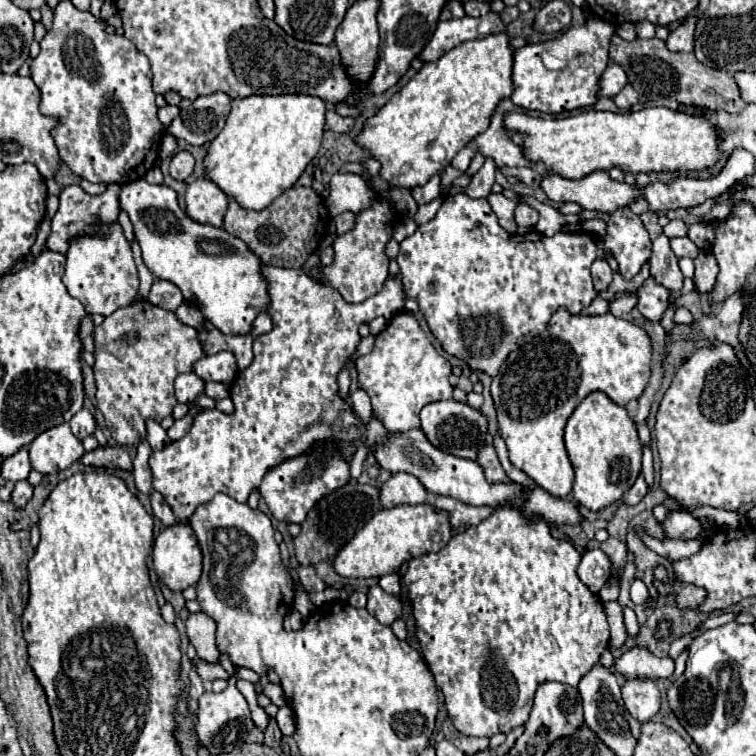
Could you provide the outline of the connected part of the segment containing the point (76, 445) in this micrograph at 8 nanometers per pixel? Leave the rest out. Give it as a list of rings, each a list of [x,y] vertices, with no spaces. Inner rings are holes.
[[[68,423],[40,433],[30,447],[32,467],[40,473],[58,473],[60,469],[68,469],[82,455],[82,441],[70,431]]]

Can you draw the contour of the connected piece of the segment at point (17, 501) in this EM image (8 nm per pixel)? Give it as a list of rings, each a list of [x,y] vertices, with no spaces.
[[[26,479],[16,481],[14,493],[12,493],[12,503],[14,503],[16,507],[24,507],[24,505],[32,499],[32,491],[34,491],[34,487],[32,487]]]

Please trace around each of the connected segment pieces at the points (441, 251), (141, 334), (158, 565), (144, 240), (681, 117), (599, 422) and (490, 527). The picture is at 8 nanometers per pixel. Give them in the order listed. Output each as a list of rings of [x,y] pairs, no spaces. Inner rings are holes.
[[[458,193],[458,195],[454,195],[454,197],[448,195],[448,197],[442,201],[442,207],[438,209],[436,217],[434,217],[432,221],[428,221],[426,225],[420,225],[418,231],[416,231],[412,237],[406,237],[406,239],[400,243],[400,253],[398,253],[398,259],[396,259],[396,261],[398,261],[400,271],[402,271],[402,283],[404,283],[404,293],[406,293],[406,297],[412,297],[412,299],[418,301],[420,311],[422,311],[424,319],[426,319],[426,323],[428,323],[432,335],[440,341],[442,349],[444,349],[448,355],[454,355],[454,357],[466,361],[466,363],[470,365],[470,369],[480,371],[480,373],[486,373],[488,377],[494,377],[494,375],[498,373],[500,365],[504,363],[504,359],[506,359],[512,351],[516,351],[520,345],[524,345],[524,343],[528,341],[528,337],[534,337],[534,335],[538,335],[540,331],[544,331],[544,327],[548,325],[548,319],[556,313],[558,307],[568,307],[568,309],[576,315],[576,313],[580,313],[582,309],[586,309],[586,307],[594,301],[596,291],[594,291],[594,287],[592,287],[590,267],[592,267],[592,263],[594,263],[596,259],[606,259],[608,253],[616,259],[616,263],[618,263],[620,273],[622,273],[624,279],[632,279],[634,275],[638,275],[640,269],[642,269],[642,265],[650,259],[650,253],[652,253],[650,235],[648,235],[644,223],[640,221],[640,217],[638,217],[636,213],[632,213],[630,209],[616,211],[616,213],[610,215],[610,221],[606,223],[606,235],[604,235],[604,237],[600,237],[600,235],[596,235],[596,233],[590,233],[590,231],[560,231],[560,233],[556,233],[554,237],[544,237],[544,235],[538,233],[538,231],[530,231],[530,233],[526,233],[526,235],[510,235],[508,231],[504,231],[504,229],[500,227],[498,217],[496,217],[496,213],[492,211],[488,199],[472,199],[472,197],[464,195],[464,193]]]
[[[138,301],[120,307],[94,329],[96,345],[96,399],[98,409],[106,419],[110,435],[120,445],[136,445],[146,429],[144,421],[152,417],[160,421],[172,415],[174,405],[174,379],[192,371],[192,363],[204,357],[196,339],[196,329],[180,323],[172,311],[156,307],[148,301]]]
[[[186,523],[166,527],[154,541],[154,571],[172,591],[196,585],[202,573],[202,555],[194,531]]]
[[[144,179],[124,183],[118,201],[134,225],[146,267],[158,279],[178,285],[184,299],[196,303],[204,317],[222,333],[248,331],[252,319],[268,307],[270,299],[260,275],[262,261],[248,251],[246,243],[224,229],[190,219],[178,207],[176,193],[166,185],[150,185]]]
[[[652,107],[626,113],[584,111],[564,119],[542,119],[526,113],[506,113],[504,127],[510,133],[524,135],[524,159],[544,163],[550,173],[564,179],[582,179],[592,171],[610,171],[614,167],[624,173],[660,173],[660,171],[698,171],[710,167],[720,157],[718,131],[704,119]]]
[[[602,391],[590,393],[576,407],[576,411],[568,419],[564,441],[576,473],[572,495],[576,503],[590,511],[602,511],[608,505],[620,501],[640,475],[642,445],[638,441],[636,425],[630,419],[628,411],[616,405]]]
[[[506,507],[506,509],[498,509],[496,513],[492,513],[480,525],[468,527],[464,533],[454,535],[442,551],[426,553],[426,555],[420,555],[410,561],[408,571],[404,575],[404,583],[410,591],[410,603],[412,603],[412,613],[416,619],[416,635],[420,641],[420,649],[424,651],[424,659],[426,659],[438,687],[444,693],[444,703],[446,703],[448,715],[460,733],[474,735],[474,737],[492,737],[500,731],[508,733],[514,727],[520,727],[526,723],[538,685],[542,685],[546,681],[560,681],[560,683],[576,687],[580,683],[580,679],[592,667],[596,667],[600,655],[608,647],[610,633],[608,633],[608,623],[606,623],[606,615],[604,615],[600,597],[592,595],[588,591],[588,587],[584,587],[584,583],[576,575],[580,559],[582,559],[582,555],[574,549],[572,543],[554,539],[550,535],[550,525],[542,517],[538,517],[538,515],[528,517],[524,511]]]

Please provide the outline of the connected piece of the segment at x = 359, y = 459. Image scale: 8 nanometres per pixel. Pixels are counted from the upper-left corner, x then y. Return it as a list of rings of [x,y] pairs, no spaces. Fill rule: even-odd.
[[[362,447],[362,449],[356,453],[356,457],[352,459],[352,463],[350,463],[350,477],[352,477],[352,479],[358,479],[358,477],[360,477],[360,473],[362,473],[362,463],[364,463],[366,455],[368,455],[368,451]]]

